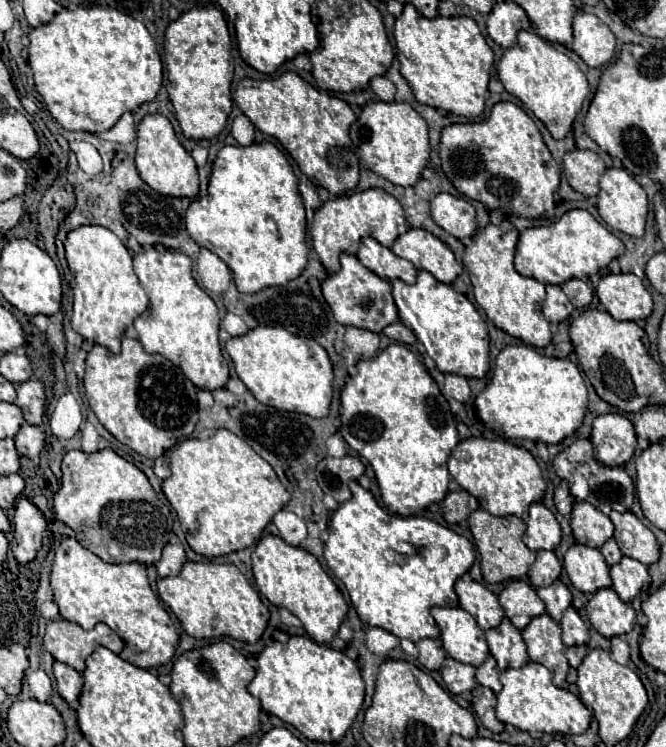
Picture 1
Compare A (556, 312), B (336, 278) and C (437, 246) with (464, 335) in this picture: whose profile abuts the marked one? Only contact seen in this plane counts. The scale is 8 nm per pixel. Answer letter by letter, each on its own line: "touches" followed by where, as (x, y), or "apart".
A: apart
B: touches (394, 300)
C: touches (434, 276)

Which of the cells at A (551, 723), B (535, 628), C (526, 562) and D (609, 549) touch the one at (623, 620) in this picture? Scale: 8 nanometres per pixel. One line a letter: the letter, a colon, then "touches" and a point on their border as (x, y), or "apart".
A: apart
B: apart
C: apart
D: apart

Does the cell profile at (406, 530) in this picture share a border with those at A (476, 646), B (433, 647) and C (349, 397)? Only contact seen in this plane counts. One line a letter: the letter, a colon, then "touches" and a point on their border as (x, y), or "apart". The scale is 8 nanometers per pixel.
A: touches (435, 619)
B: touches (427, 637)
C: touches (398, 514)

